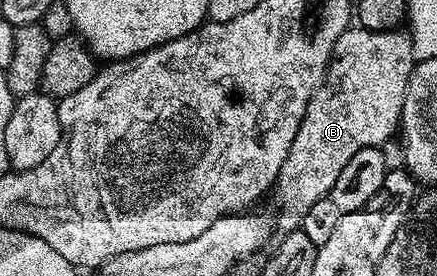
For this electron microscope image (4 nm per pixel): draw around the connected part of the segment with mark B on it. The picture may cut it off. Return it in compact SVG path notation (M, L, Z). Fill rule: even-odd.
M352 27L343 32L337 39L337 43L331 52L331 62L327 65L327 74L323 76L323 81L319 84L319 90L313 95L313 99L309 99L309 107L305 111L305 119L301 119L301 127L293 139L293 147L289 147L289 155L285 155L285 163L281 163L281 171L277 175L273 186L275 205L279 208L279 217L277 213L277 229L280 234L291 233L302 226L305 215L309 215L309 207L313 207L313 203L317 203L317 199L321 199L331 190L333 183L337 183L337 175L341 175L341 170L345 167L345 163L349 163L349 159L353 159L353 155L357 155L357 151L361 151L365 147L386 146L386 141L394 133L396 136L397 130L400 128L403 120L405 87L409 83L409 75L415 70L415 62L415 44L411 42L410 36L406 32L399 29L373 31L372 29L364 29L362 27Z

